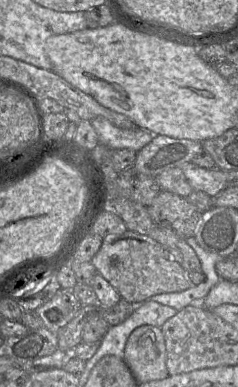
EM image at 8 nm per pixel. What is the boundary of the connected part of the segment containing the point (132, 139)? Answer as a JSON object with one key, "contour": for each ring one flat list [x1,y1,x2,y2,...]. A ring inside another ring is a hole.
{"contour":[[102,117,94,118,91,121,103,148,109,150,132,149,135,152,140,151,149,144,154,135,141,128,122,129]]}

